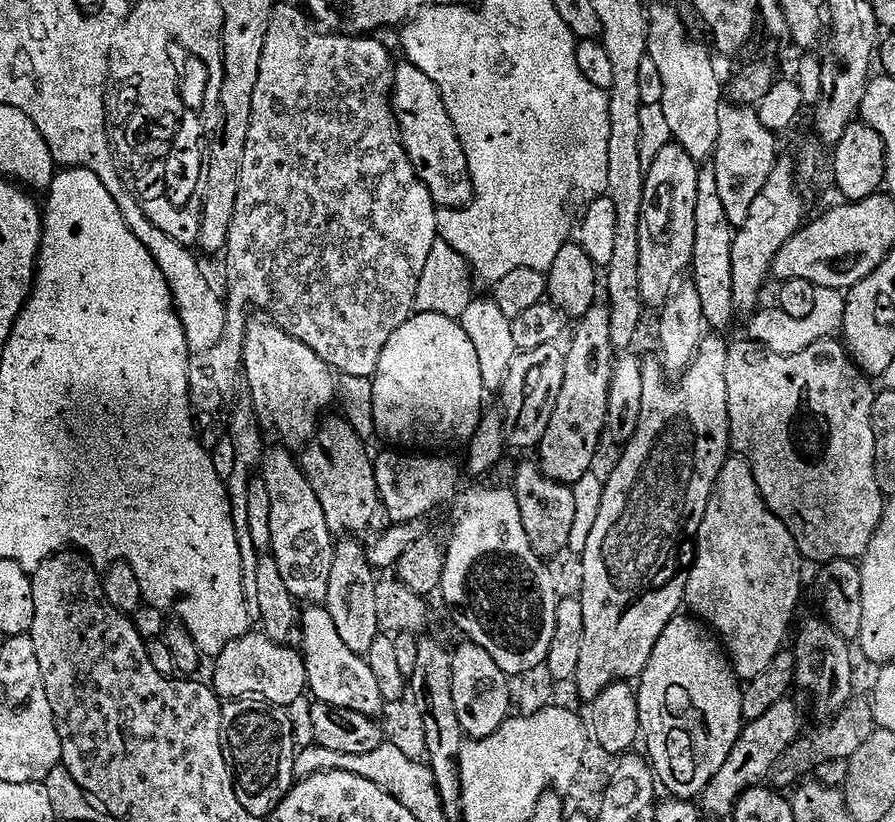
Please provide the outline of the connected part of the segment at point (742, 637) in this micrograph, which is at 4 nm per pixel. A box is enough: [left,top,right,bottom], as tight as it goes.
[686,458,801,682]

